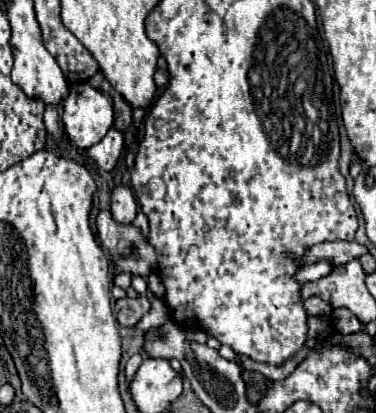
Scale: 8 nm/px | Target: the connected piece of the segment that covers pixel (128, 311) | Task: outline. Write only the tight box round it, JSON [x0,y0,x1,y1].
[114,295,152,327]

